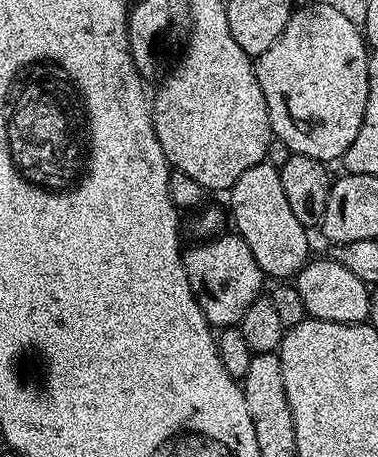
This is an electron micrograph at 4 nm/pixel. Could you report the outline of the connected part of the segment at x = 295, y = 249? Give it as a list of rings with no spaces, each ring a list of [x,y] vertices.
[[[268,163],[255,167],[247,167],[243,175],[228,190],[231,225],[237,236],[243,238],[247,247],[251,247],[251,255],[255,255],[255,263],[259,263],[262,274],[266,278],[296,278],[297,272],[308,265],[310,230],[291,212],[291,203],[287,203],[287,191],[283,191],[281,171]]]

